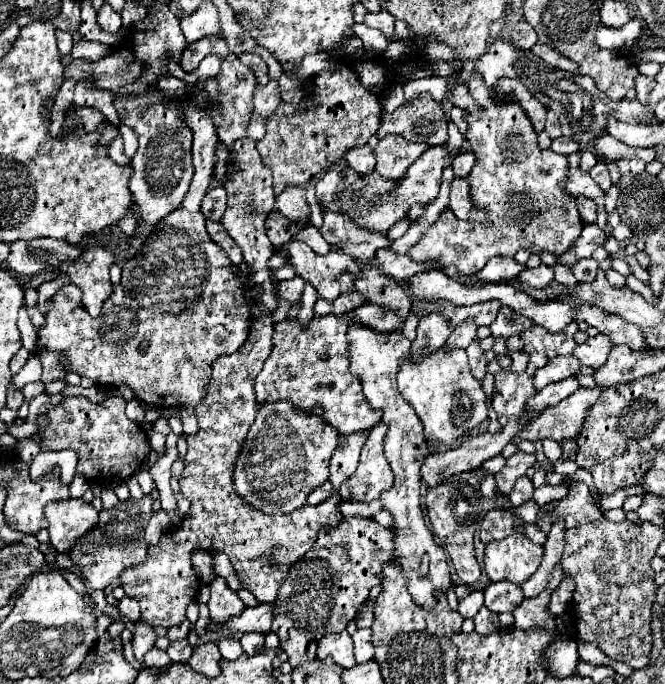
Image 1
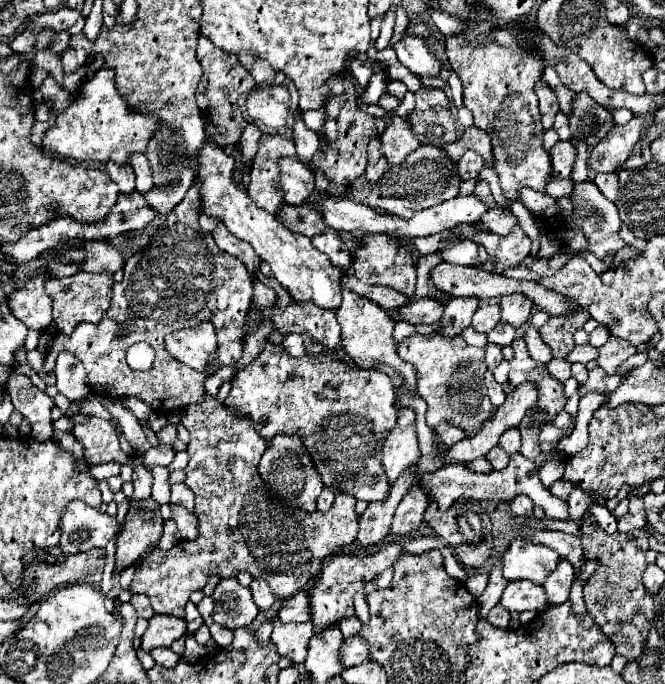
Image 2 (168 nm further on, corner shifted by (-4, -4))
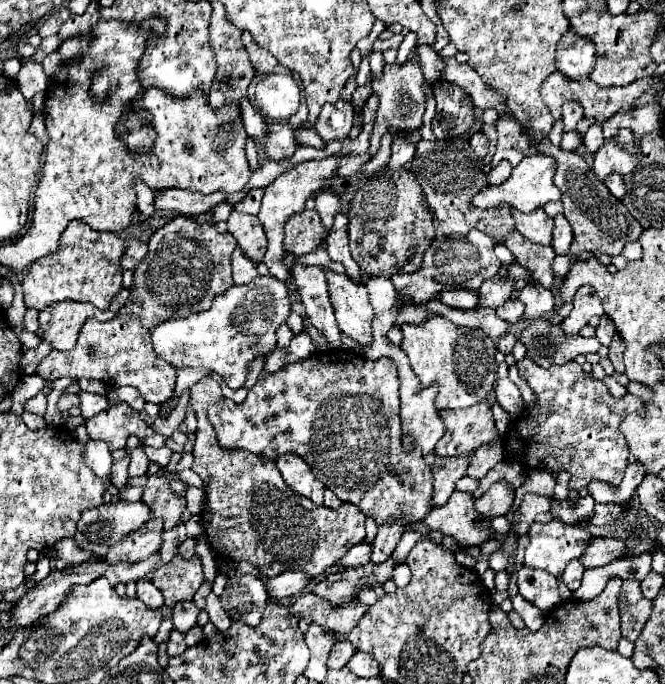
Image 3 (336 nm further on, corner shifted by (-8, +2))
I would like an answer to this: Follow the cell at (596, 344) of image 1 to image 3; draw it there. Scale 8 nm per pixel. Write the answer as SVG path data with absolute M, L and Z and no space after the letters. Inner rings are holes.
M533 320L521 334L521 342L527 348L529 358L541 366L565 364L579 354L597 352L601 348L597 338L583 338L579 334L565 336L561 328L551 326L547 320Z

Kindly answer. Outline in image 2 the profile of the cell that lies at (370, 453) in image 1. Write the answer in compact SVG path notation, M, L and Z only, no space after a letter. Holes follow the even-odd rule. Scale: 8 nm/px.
M401 408L397 426L389 432L383 444L383 466L389 484L393 484L401 472L405 472L405 468L415 464L419 456L421 452L415 432L415 410Z

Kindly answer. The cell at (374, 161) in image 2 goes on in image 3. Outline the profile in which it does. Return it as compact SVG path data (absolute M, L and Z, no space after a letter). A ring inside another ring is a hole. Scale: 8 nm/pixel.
M395 138L391 144L391 158L389 158L389 168L401 168L405 166L415 154L415 144L405 140L405 138Z

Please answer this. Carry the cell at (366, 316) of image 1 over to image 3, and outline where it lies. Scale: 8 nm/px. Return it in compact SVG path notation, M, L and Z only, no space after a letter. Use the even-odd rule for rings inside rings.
M443 290L437 294L437 300L459 310L471 310L477 306L477 294L471 290Z

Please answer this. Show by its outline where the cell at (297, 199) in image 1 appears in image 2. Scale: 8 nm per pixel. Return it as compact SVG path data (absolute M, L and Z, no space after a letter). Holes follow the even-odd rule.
M281 158L281 186L285 202L299 206L315 186L315 176L305 168L303 162L293 158Z

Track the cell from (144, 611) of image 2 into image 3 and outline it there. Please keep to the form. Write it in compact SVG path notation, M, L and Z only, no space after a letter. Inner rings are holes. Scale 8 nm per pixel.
M139 580L137 582L137 598L143 600L153 610L159 610L163 606L163 596L161 596L159 588L155 588L149 580Z

